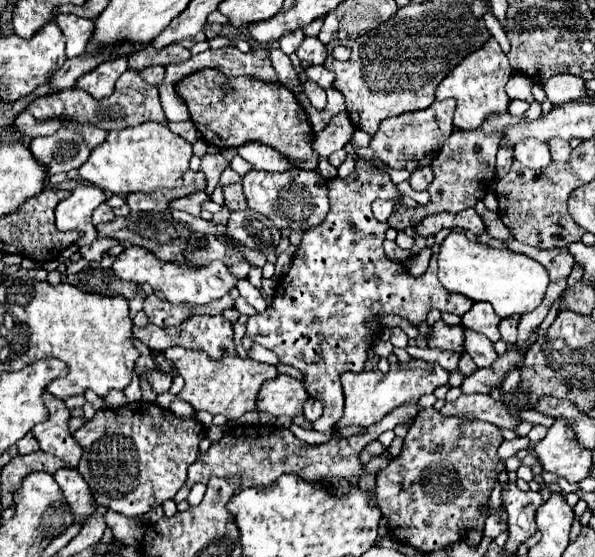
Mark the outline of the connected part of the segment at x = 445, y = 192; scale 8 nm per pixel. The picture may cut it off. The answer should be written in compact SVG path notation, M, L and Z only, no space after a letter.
M509 112L496 113L489 115L489 118L483 122L483 126L477 130L461 130L461 132L451 134L431 166L435 172L435 180L429 186L429 194L431 194L429 204L417 206L417 208L399 206L387 224L395 230L405 230L405 228L413 228L425 216L431 216L431 214L439 214L439 212L457 214L461 210L473 208L479 200L485 198L487 188L489 188L491 180L495 178L496 155L503 131L508 126L524 120L523 115L512 116Z

